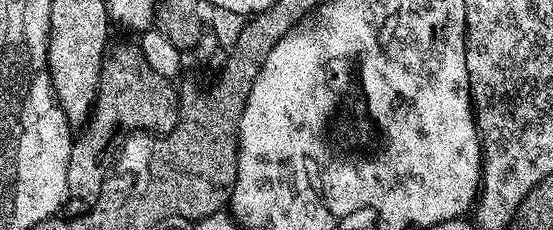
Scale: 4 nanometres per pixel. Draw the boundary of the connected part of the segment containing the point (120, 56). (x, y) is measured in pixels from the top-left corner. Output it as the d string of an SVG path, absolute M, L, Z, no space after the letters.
M108 43L107 50L103 54L103 65L99 75L99 92L95 95L95 106L91 109L90 117L82 129L83 132L71 141L71 153L69 154L69 170L65 174L67 194L72 201L80 200L83 206L90 206L97 202L97 198L103 189L103 183L108 178L113 168L113 157L120 151L123 139L127 132L155 132L151 134L166 134L172 132L181 123L181 100L175 97L175 88L168 77L157 74L145 62L142 51L131 44Z

